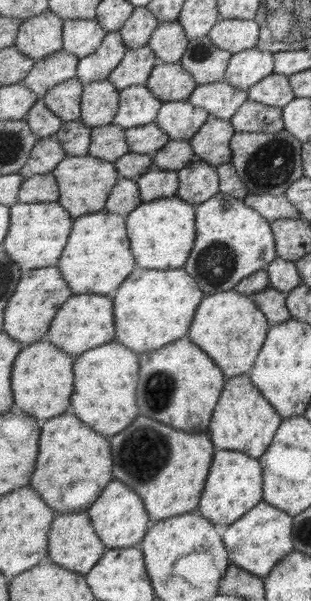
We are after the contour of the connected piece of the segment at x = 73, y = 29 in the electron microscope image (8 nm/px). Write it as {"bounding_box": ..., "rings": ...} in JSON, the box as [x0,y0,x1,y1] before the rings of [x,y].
{"bounding_box":[64,19,108,58],"rings":[[[66,19],[64,24],[64,50],[79,58],[88,57],[100,49],[108,31],[96,19]]]}

